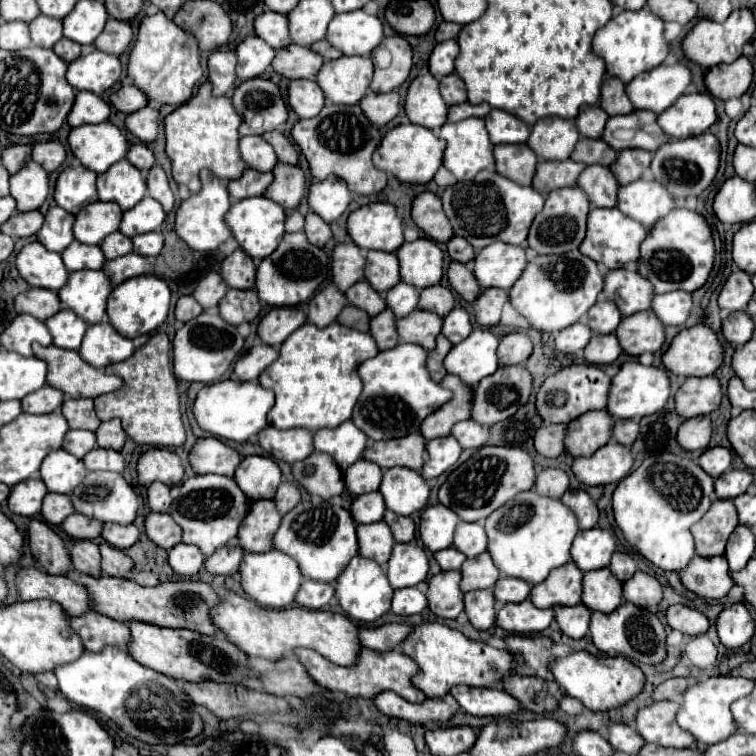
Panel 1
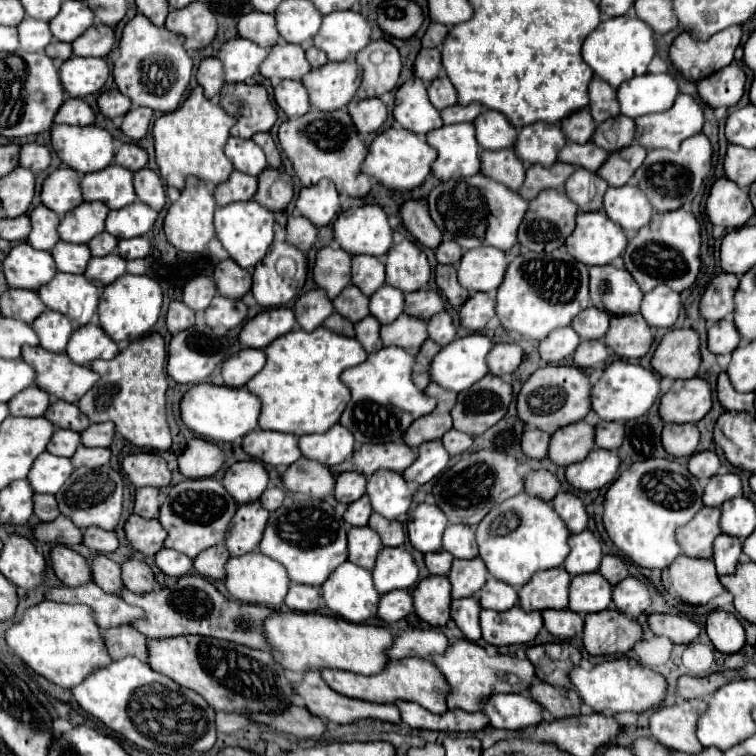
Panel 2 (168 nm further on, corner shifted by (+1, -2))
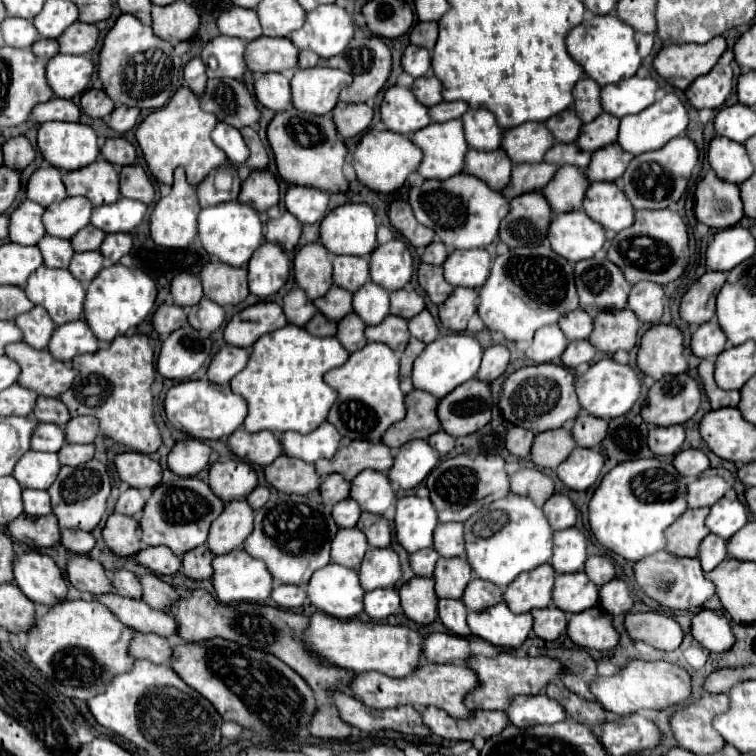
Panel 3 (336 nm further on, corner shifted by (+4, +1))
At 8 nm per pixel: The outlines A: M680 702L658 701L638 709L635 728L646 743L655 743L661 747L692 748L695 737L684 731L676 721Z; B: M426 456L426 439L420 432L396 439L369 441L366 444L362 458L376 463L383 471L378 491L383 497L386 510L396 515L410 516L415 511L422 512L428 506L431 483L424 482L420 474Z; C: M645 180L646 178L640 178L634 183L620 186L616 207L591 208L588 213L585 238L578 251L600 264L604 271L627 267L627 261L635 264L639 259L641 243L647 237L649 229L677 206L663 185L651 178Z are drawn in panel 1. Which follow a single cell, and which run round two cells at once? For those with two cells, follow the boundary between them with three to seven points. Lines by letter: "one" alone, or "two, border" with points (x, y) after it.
A: one
B: two, border (383, 471), (391, 466), (399, 465), (419, 472)
C: two, border (616, 205), (626, 216), (637, 220), (648, 229)

